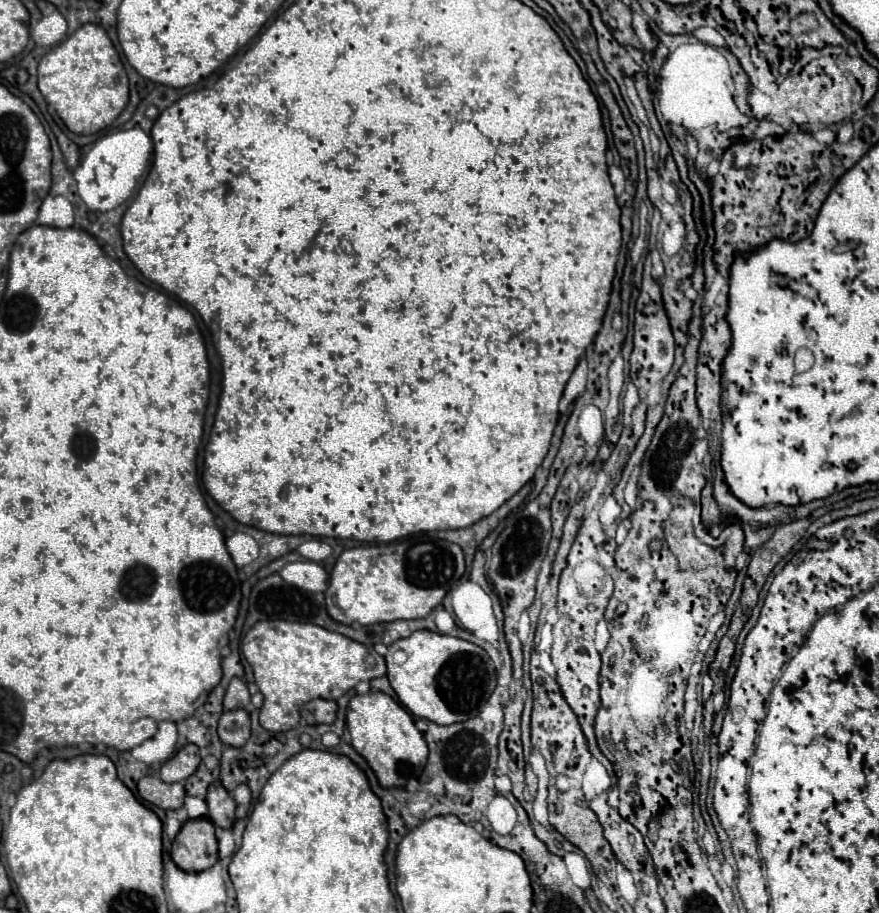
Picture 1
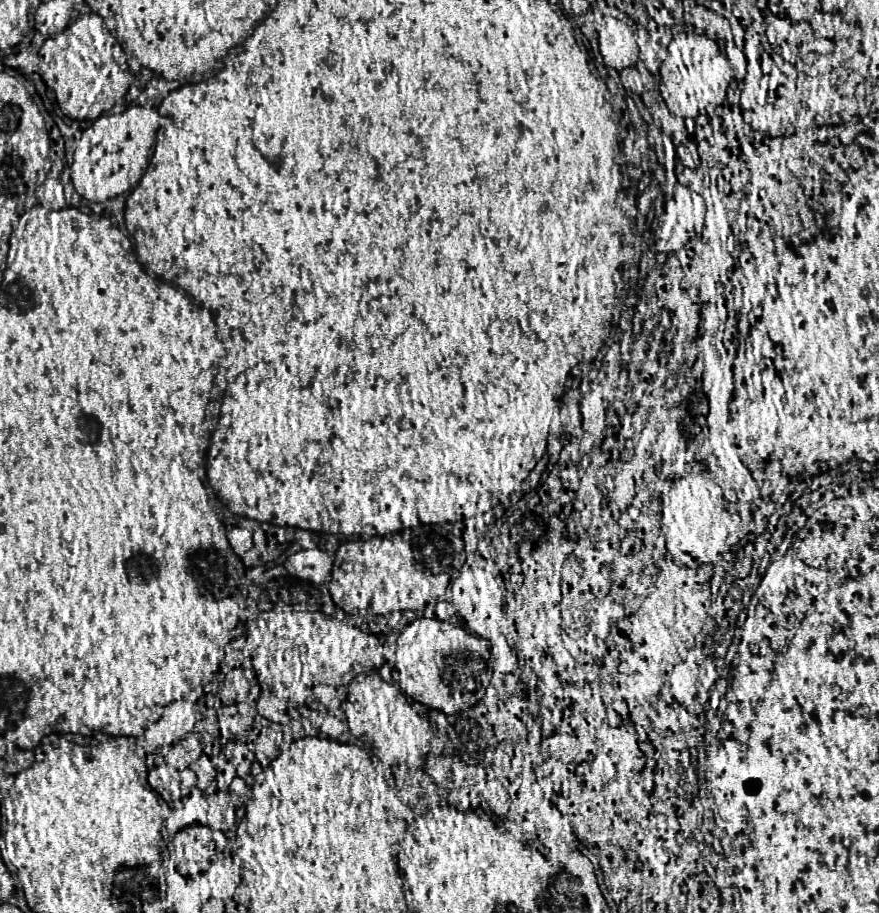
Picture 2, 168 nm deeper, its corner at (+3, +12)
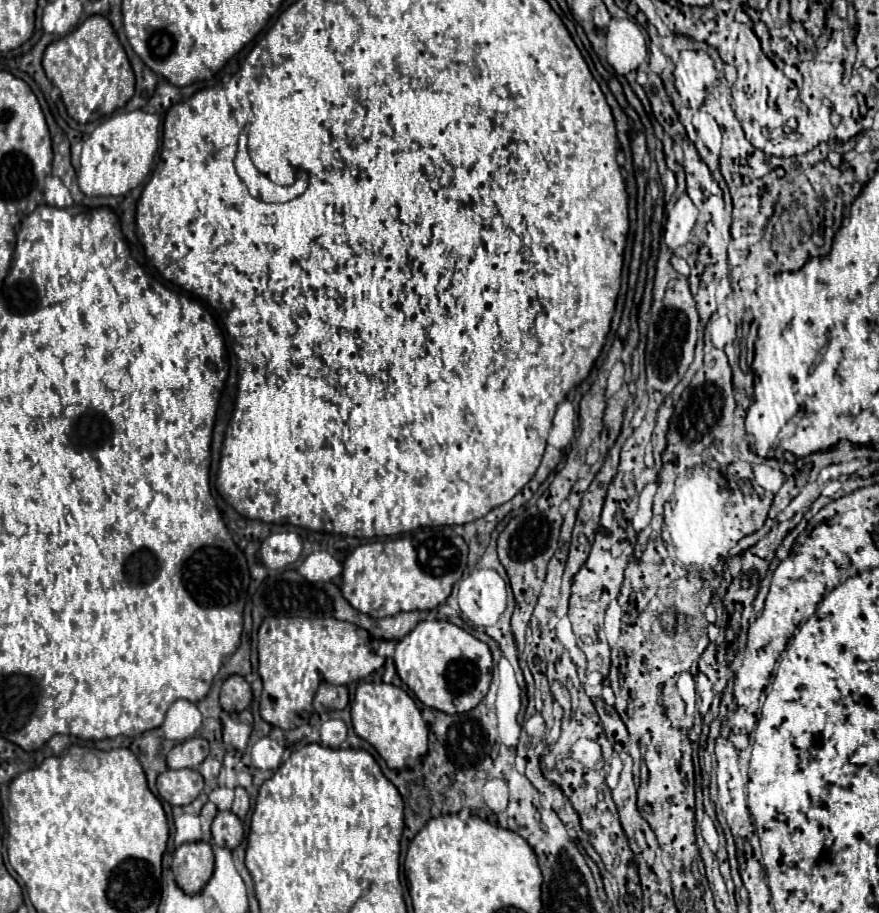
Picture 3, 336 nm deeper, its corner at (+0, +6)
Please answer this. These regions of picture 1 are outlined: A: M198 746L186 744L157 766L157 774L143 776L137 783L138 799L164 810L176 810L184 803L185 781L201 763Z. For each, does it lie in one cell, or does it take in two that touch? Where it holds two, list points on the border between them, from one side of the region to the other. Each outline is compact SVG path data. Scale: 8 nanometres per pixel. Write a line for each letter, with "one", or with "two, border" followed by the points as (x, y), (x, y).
A: two, border (157, 772), (158, 776), (164, 781), (181, 781), (184, 783)

